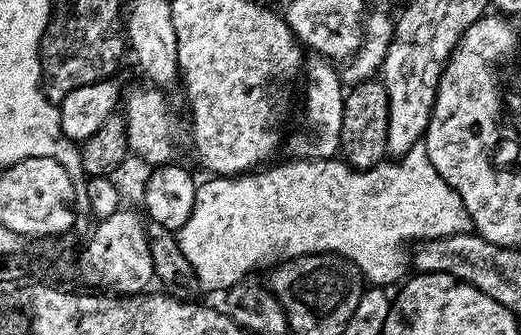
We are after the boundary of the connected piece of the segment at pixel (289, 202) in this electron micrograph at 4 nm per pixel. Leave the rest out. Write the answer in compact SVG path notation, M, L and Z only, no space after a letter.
M423 145L410 148L406 154L399 156L395 161L381 161L375 167L367 169L353 169L340 157L326 159L298 157L294 161L294 163L280 163L277 167L269 166L267 169L260 169L255 173L245 173L239 177L208 177L205 183L201 182L197 186L194 209L190 213L186 225L182 225L178 232L178 238L180 238L178 250L184 254L186 261L190 261L196 274L195 282L199 286L201 283L202 286L209 287L212 291L221 290L220 292L223 292L227 288L237 286L243 280L240 278L251 267L256 267L259 263L266 262L267 259L275 260L277 257L295 257L297 255L340 255L344 259L349 259L364 274L364 278L369 284L389 285L388 283L396 282L399 284L405 278L404 270L409 270L410 267L409 245L415 244L419 240L442 238L469 230L470 220L458 193L450 184L442 181L438 169L434 169L434 165L430 165L430 157Z

